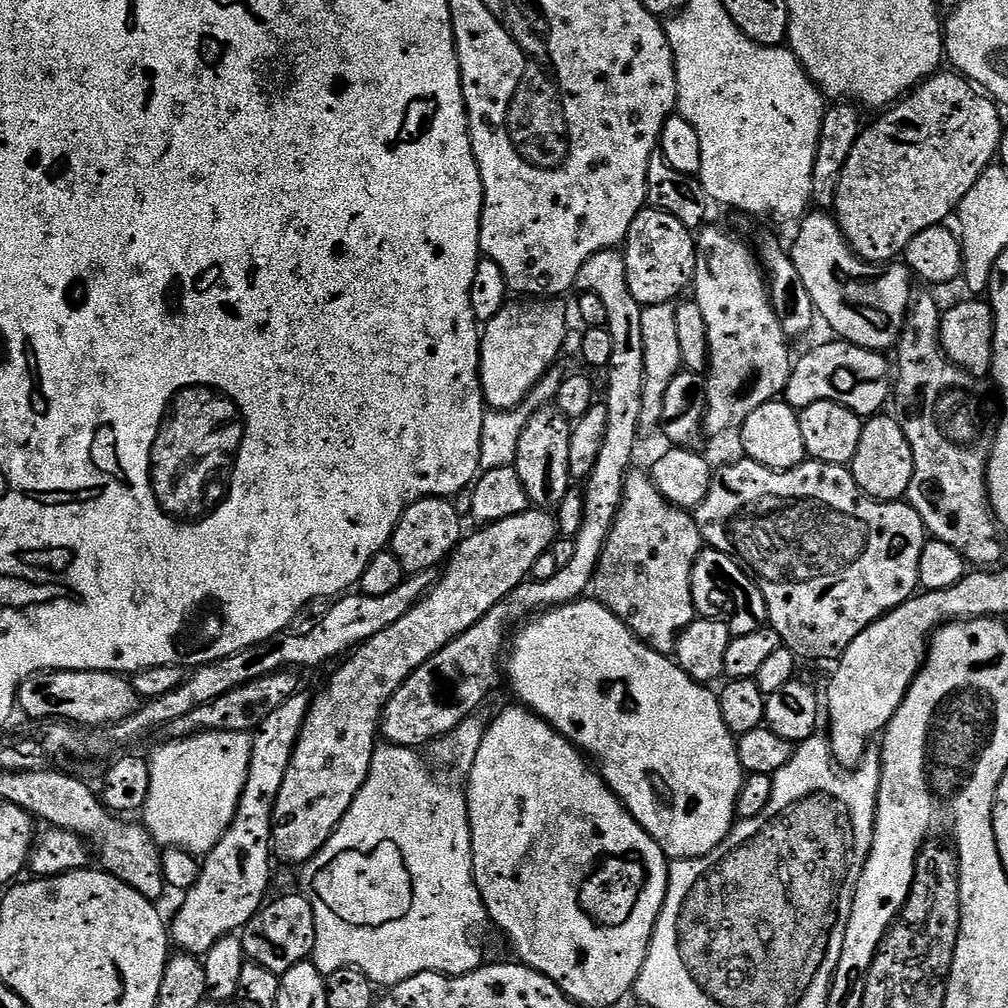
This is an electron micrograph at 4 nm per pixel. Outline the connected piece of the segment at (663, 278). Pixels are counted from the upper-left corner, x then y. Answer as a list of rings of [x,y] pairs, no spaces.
[[[646,206],[640,213],[634,218],[634,222],[630,226],[628,231],[628,238],[622,248],[624,254],[624,261],[626,262],[626,282],[628,283],[628,292],[634,294],[634,298],[641,306],[647,306],[649,304],[670,304],[679,301],[681,297],[685,295],[684,291],[689,291],[690,285],[696,278],[696,242],[693,233],[686,226],[682,226],[682,222],[678,222],[678,218],[674,218],[670,214],[666,214],[660,208],[654,208]]]

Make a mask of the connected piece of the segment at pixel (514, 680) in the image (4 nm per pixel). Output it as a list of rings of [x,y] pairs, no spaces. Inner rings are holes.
[[[581,598],[573,603],[563,604],[560,608],[547,609],[535,618],[529,619],[524,625],[525,628],[516,637],[515,635],[511,637],[510,651],[506,656],[506,682],[508,678],[513,694],[520,699],[517,701],[541,716],[545,722],[559,730],[561,736],[566,737],[571,744],[575,744],[581,752],[591,757],[600,775],[612,789],[612,793],[640,823],[642,830],[646,830],[646,834],[650,834],[650,838],[658,842],[658,846],[669,861],[702,858],[714,851],[737,823],[736,803],[746,775],[738,758],[737,737],[732,735],[732,731],[722,718],[719,695],[715,691],[711,692],[713,689],[709,685],[692,680],[690,674],[681,670],[675,659],[669,658],[665,653],[655,652],[651,646],[638,639],[605,604],[601,604],[595,598]]]

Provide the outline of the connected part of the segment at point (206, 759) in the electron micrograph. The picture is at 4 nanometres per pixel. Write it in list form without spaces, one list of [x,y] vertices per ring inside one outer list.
[[[197,732],[194,736],[172,738],[169,741],[169,744],[162,745],[153,756],[150,756],[150,794],[142,809],[142,823],[157,845],[164,848],[181,848],[193,854],[206,854],[210,850],[214,850],[214,846],[222,838],[222,834],[226,834],[226,830],[232,824],[232,819],[236,816],[242,798],[242,790],[246,786],[246,778],[250,770],[252,736],[246,732]]]

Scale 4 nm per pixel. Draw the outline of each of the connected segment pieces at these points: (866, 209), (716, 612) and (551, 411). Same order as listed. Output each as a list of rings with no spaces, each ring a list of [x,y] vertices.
[[[955,70],[937,71],[936,75],[929,76],[923,84],[919,85],[915,90],[908,93],[899,102],[891,105],[876,120],[876,124],[872,124],[863,129],[858,138],[858,142],[854,142],[854,150],[850,150],[850,158],[846,158],[846,166],[842,170],[842,178],[838,182],[838,190],[836,191],[836,202],[834,205],[834,215],[836,223],[840,226],[840,232],[848,240],[848,245],[852,251],[860,257],[861,260],[877,266],[887,265],[895,258],[903,257],[906,246],[910,246],[910,242],[917,234],[922,234],[922,230],[930,230],[931,228],[939,228],[945,223],[944,220],[948,215],[955,213],[959,209],[962,198],[966,198],[966,194],[970,194],[970,190],[978,182],[978,178],[982,178],[982,174],[987,168],[993,167],[994,161],[997,159],[1000,151],[1000,140],[1006,134],[1006,128],[1000,121],[1001,109],[998,107],[997,101],[991,96],[985,94],[981,89],[977,88],[972,81],[966,79]]]
[[[705,547],[694,562],[692,571],[692,597],[697,613],[705,620],[722,622],[732,636],[754,634],[754,630],[768,624],[768,611],[762,590],[735,560],[718,550]]]
[[[554,406],[539,408],[533,416],[528,417],[522,438],[518,438],[514,467],[518,478],[522,478],[522,486],[526,486],[529,505],[540,510],[556,510],[566,498],[570,491],[568,480],[573,479],[570,470],[571,437],[572,424]]]

